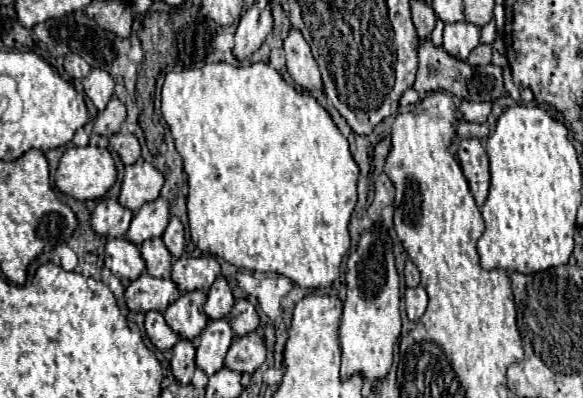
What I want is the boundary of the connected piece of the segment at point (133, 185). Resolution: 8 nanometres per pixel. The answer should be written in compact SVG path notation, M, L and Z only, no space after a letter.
M137 160L125 168L125 178L121 186L119 200L131 210L139 210L145 202L151 202L159 196L163 188L163 174L149 162Z

